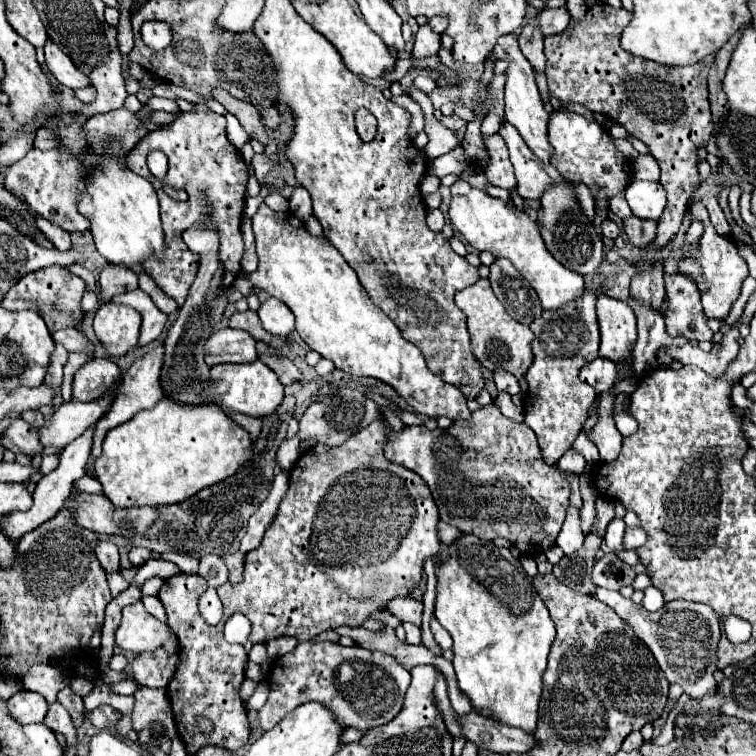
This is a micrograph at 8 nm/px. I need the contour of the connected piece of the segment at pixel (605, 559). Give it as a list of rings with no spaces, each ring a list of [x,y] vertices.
[[[615,552],[601,556],[593,566],[593,582],[609,590],[619,590],[623,586],[633,584],[635,576],[637,572],[633,570],[633,566],[619,560]]]

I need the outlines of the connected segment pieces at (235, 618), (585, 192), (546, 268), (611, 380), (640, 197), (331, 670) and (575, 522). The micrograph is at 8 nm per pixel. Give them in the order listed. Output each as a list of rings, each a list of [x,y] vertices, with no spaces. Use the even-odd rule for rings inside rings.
[[[234,613],[226,622],[224,626],[224,637],[226,638],[234,638],[239,639],[238,643],[244,646],[247,653],[253,647],[253,644],[249,642],[248,638],[246,637],[252,628],[250,621],[248,618],[240,613]],[[241,641],[241,642],[240,642]]]
[[[583,184],[577,186],[577,200],[579,200],[579,204],[587,216],[595,216],[595,200],[593,200],[587,186],[583,186]]]
[[[471,188],[465,196],[451,196],[449,202],[449,222],[455,230],[461,232],[461,236],[479,252],[487,250],[495,258],[507,258],[515,268],[523,274],[523,278],[533,286],[537,292],[543,310],[559,310],[565,304],[573,302],[575,298],[581,298],[585,290],[583,276],[577,272],[571,272],[563,264],[559,264],[545,248],[545,242],[541,240],[539,226],[533,222],[527,214],[517,212],[511,202],[503,202],[499,198],[487,196],[483,190]]]
[[[599,356],[581,368],[579,378],[583,382],[587,382],[589,386],[593,386],[597,394],[603,394],[603,392],[611,390],[617,380],[617,366],[609,358]]]
[[[633,178],[625,190],[625,198],[633,216],[643,220],[657,220],[665,208],[665,190],[659,182]]]
[[[327,640],[299,642],[293,652],[275,658],[271,664],[267,674],[271,694],[265,706],[257,712],[259,726],[271,730],[285,712],[295,710],[305,702],[319,702],[333,710],[339,726],[365,732],[391,722],[399,714],[409,682],[411,674],[383,652],[371,652],[361,646],[345,648]]]
[[[571,504],[567,508],[567,518],[563,522],[563,528],[561,528],[555,544],[565,552],[565,556],[571,556],[571,554],[579,552],[579,548],[583,546],[583,538],[585,538],[585,534],[579,528],[579,508]]]

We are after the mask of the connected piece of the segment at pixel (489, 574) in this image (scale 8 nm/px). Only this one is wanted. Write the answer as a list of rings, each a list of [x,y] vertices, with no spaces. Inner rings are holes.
[[[463,536],[449,546],[449,562],[437,568],[437,598],[435,618],[453,638],[453,668],[459,690],[471,700],[473,710],[489,712],[489,718],[505,726],[521,728],[527,734],[535,732],[539,700],[543,692],[543,672],[547,654],[555,638],[555,626],[539,598],[533,578],[529,578],[509,548],[499,548],[495,542],[483,542],[475,536]]]

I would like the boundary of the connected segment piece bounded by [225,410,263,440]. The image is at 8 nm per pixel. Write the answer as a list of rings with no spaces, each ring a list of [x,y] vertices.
[[[225,410],[235,422],[239,422],[243,428],[247,428],[247,430],[253,430],[253,440],[257,440],[257,436],[259,436],[259,432],[261,432],[261,424],[263,424],[263,420],[261,418],[247,418],[245,414],[235,414],[235,412],[229,412],[229,410]]]

